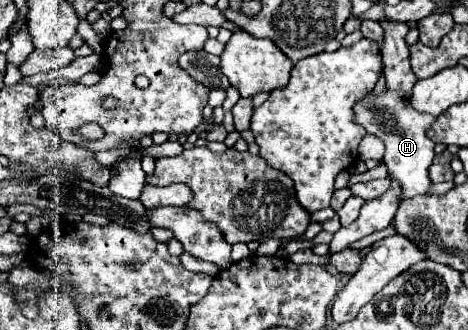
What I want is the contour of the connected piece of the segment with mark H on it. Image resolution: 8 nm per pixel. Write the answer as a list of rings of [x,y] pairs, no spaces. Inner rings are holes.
[[[371,89],[369,93],[365,93],[365,97],[361,101],[357,101],[355,121],[369,135],[375,135],[385,143],[385,159],[383,161],[389,167],[389,177],[395,177],[401,181],[403,199],[409,199],[409,197],[415,197],[417,193],[429,191],[429,187],[431,187],[429,165],[435,157],[435,153],[433,153],[435,143],[425,135],[425,131],[431,127],[435,117],[429,117],[427,113],[419,113],[417,109],[413,109],[407,95],[401,91],[385,89],[381,93],[375,93]]]

